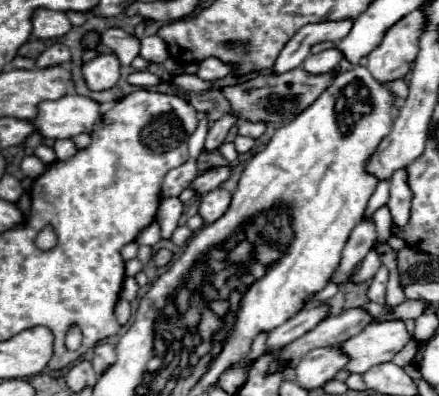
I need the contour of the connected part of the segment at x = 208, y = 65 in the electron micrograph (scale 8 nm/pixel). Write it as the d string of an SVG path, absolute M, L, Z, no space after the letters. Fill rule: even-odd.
M212 57L202 61L198 65L198 71L196 71L196 75L200 79L204 79L204 81L218 81L218 79L226 77L228 73L230 73L230 67L226 63L222 63L222 61L218 61L218 59L212 59Z

